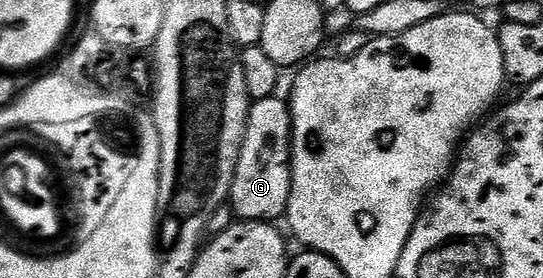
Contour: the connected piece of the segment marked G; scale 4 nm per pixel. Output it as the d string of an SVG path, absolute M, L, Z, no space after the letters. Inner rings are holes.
M281 96L253 102L246 117L246 134L232 179L228 204L235 218L242 221L277 222L285 218L292 191L292 130L290 106ZM279 217L279 219L277 218Z

